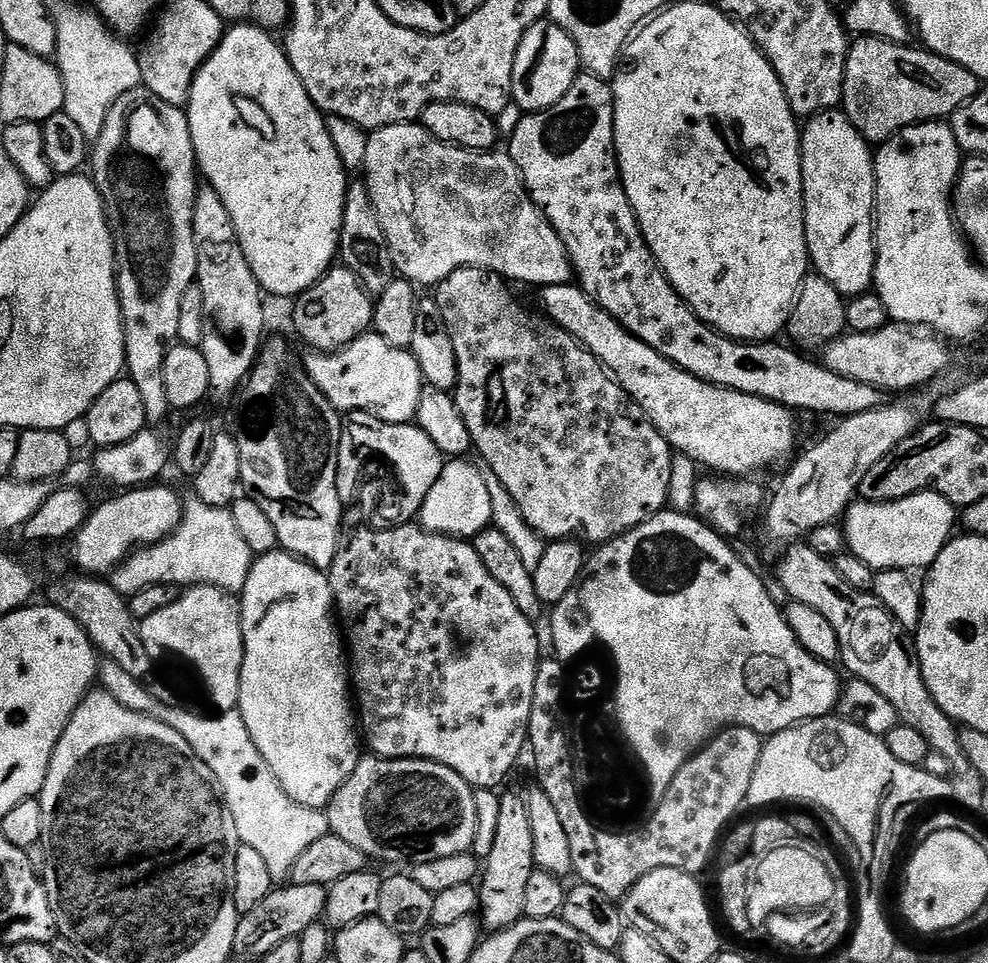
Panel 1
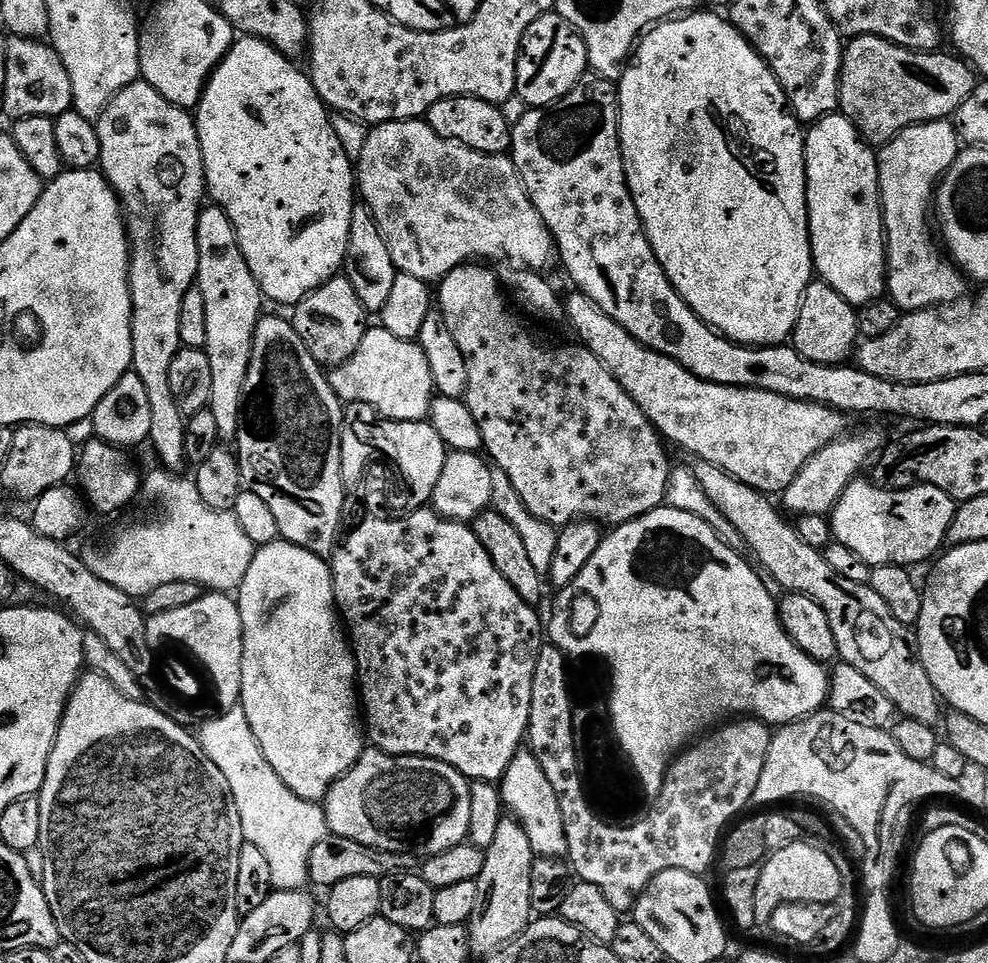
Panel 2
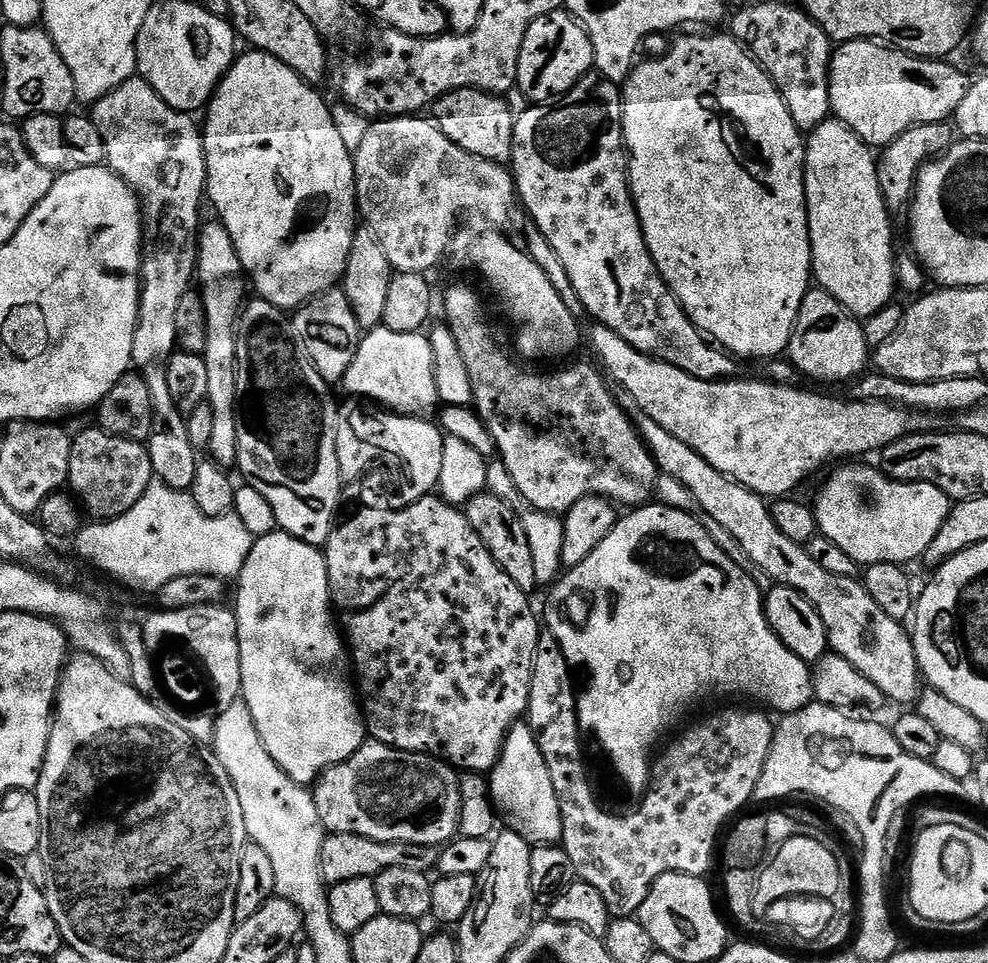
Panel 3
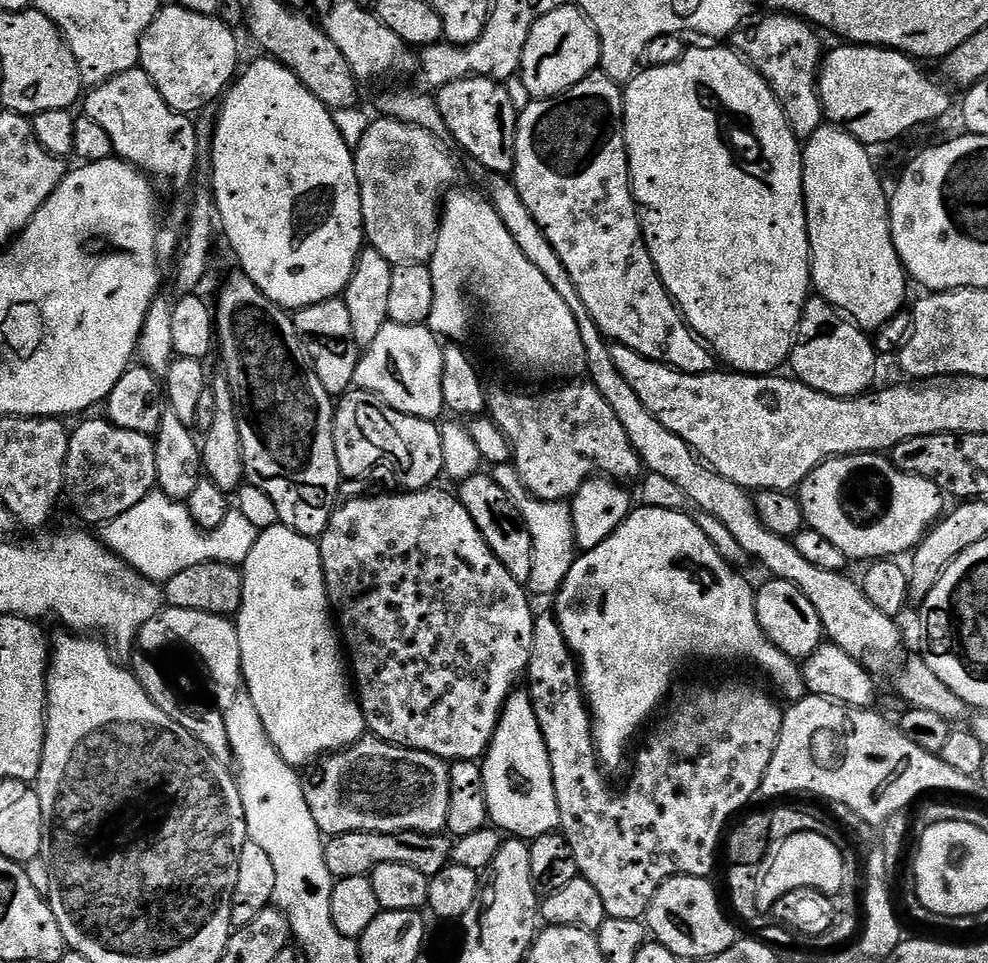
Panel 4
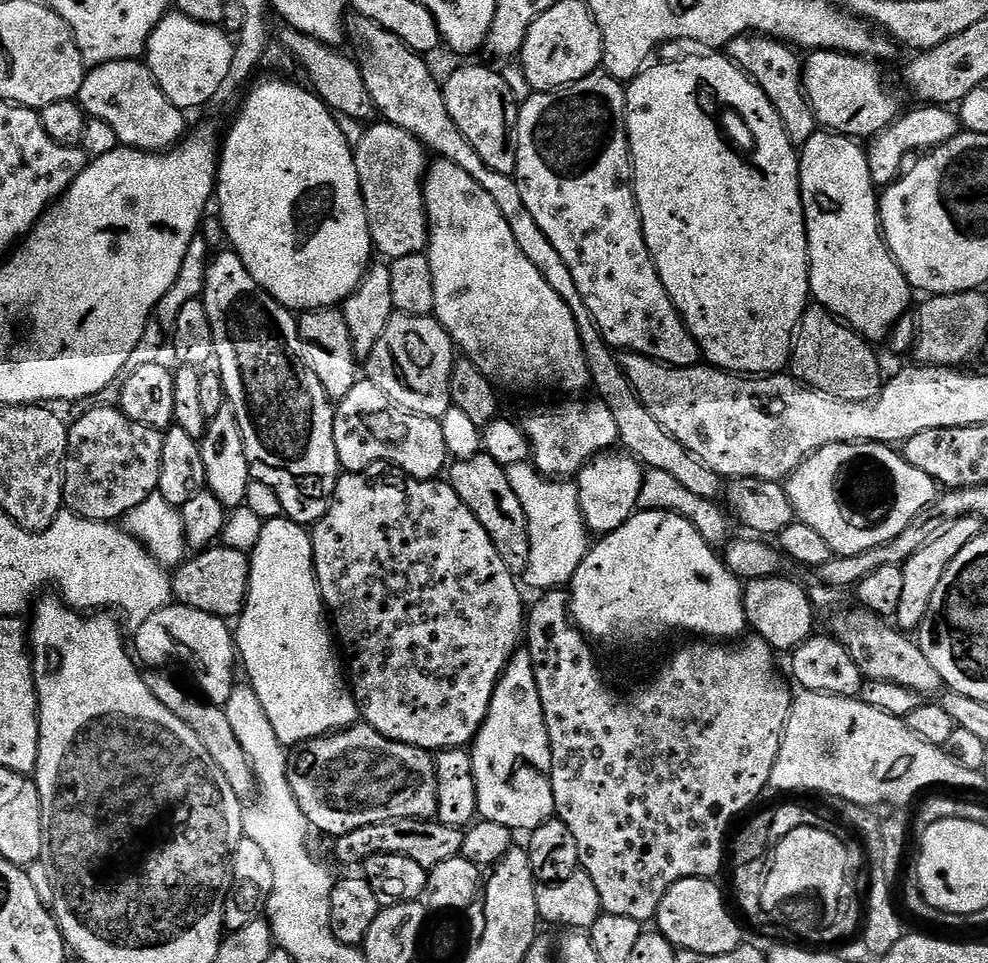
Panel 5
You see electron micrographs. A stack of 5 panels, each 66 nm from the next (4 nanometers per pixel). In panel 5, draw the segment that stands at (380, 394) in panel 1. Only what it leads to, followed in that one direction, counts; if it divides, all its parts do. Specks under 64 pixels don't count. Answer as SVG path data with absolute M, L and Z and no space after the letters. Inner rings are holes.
M399 314L393 315L392 321L386 326L386 330L382 334L382 338L378 338L378 342L374 346L374 350L368 355L366 361L367 379L374 382L374 386L378 386L378 390L382 390L382 394L386 394L391 398L392 403L397 408L404 409L405 412L412 413L413 416L428 416L431 420L439 420L441 416L446 414L446 410L453 407L452 403L452 371L456 365L458 359L458 349L455 344L452 343L451 338L448 336L447 330L442 327L440 321L432 316L402 316Z

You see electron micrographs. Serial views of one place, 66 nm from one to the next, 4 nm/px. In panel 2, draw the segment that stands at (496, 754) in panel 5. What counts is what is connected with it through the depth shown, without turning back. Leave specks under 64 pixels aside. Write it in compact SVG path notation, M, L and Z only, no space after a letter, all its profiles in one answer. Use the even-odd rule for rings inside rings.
M531 750L516 753L498 787L505 809L526 830L526 838L530 838L530 846L537 857L549 856L555 860L567 857L568 843L562 826L562 810L558 807L558 794L554 794L546 773L542 766L538 766L538 758L534 758Z

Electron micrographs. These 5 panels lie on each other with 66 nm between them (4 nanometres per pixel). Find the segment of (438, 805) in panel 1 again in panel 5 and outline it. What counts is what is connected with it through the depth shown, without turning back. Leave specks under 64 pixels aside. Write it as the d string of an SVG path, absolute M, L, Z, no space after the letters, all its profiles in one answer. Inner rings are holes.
M357 722L342 732L320 736L303 745L300 757L295 757L290 768L294 798L313 829L325 832L329 838L350 834L358 826L374 826L378 822L390 822L402 818L426 820L436 815L438 806L438 782L436 761L423 748L415 748L402 742L387 740L370 725Z

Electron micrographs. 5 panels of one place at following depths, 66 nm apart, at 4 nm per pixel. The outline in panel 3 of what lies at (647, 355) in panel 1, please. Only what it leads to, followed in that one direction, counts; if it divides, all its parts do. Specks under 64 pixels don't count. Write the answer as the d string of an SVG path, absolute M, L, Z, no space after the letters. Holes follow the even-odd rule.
M593 323L592 327L592 348L600 355L603 369L611 378L611 381L626 390L626 394L631 394L634 402L638 402L638 406L642 406L642 410L646 414L650 414L650 418L654 418L654 422L658 422L658 426L662 426L665 430L670 430L670 434L674 434L674 438L678 438L682 442L686 442L686 446L690 446L698 454L702 454L702 458L706 458L706 462L710 462L710 466L714 466L714 470L718 470L722 474L726 474L731 480L737 480L742 486L746 486L751 492L757 492L758 495L765 498L788 498L793 495L792 492L807 476L812 476L828 459L836 460L839 456L848 456L844 458L864 458L867 452L873 454L879 453L886 446L890 446L894 442L898 442L904 436L911 436L913 432L922 432L933 427L933 417L928 414L917 414L906 408L898 408L895 404L883 404L877 400L857 400L848 398L848 401L835 400L832 396L823 396L820 392L807 392L804 388L796 388L792 384L773 384L767 379L764 380L740 380L741 378L729 378L727 380L703 380L702 378L694 378L690 374L686 374L682 370L678 370L678 366L670 366L666 362L656 360L652 356L642 354L638 350L634 350L634 346L630 346L630 342L626 342L626 338L618 338L618 334L614 334L614 330L610 330L604 324Z

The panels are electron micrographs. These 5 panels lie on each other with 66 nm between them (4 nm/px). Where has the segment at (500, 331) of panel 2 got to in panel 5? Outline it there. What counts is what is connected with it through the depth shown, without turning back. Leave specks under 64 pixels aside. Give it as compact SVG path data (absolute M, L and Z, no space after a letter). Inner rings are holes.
M564 398L561 404L540 408L522 420L524 437L530 445L530 460L541 476L572 478L601 452L615 449L620 443L618 426L610 409L600 400Z

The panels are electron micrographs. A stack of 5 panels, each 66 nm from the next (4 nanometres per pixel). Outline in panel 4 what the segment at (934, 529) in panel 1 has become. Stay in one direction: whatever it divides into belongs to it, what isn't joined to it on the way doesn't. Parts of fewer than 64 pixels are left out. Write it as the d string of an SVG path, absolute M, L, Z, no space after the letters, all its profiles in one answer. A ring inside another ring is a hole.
M859 452L853 456L833 456L831 460L822 461L800 483L798 499L807 527L818 530L818 534L824 535L829 542L834 542L834 546L838 546L838 550L842 550L849 561L871 562L900 558L903 552L911 553L945 511L946 496L934 482L895 468L887 455Z

